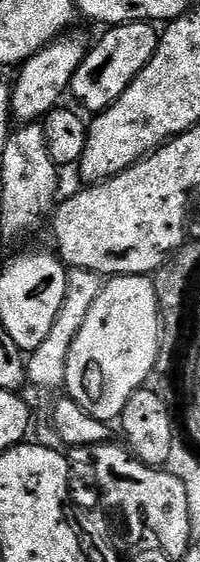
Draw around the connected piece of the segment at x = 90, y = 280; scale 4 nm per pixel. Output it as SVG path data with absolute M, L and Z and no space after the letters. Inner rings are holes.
M75 269L68 271L67 296L63 296L63 308L59 308L59 316L55 316L55 325L47 335L47 340L43 340L43 344L39 344L39 348L31 351L27 358L27 382L30 387L33 385L38 386L41 390L58 389L59 391L64 387L67 376L67 356L71 352L71 344L75 344L75 336L79 336L79 332L83 328L83 320L87 320L87 316L91 312L91 304L95 304L95 296L99 296L102 285L102 275L95 272Z

